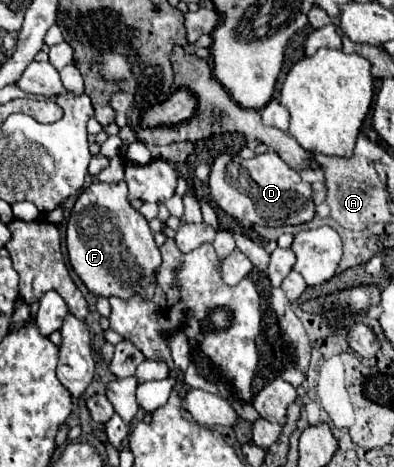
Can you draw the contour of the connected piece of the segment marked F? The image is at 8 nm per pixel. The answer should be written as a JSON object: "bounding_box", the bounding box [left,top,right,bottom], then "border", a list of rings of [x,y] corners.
{"bounding_box":[66,181,160,301],"border":[[[94,181],[84,189],[68,219],[66,247],[72,269],[96,297],[118,297],[126,301],[134,295],[142,299],[154,295],[160,251],[148,221],[128,203],[128,187],[124,181]]]}

